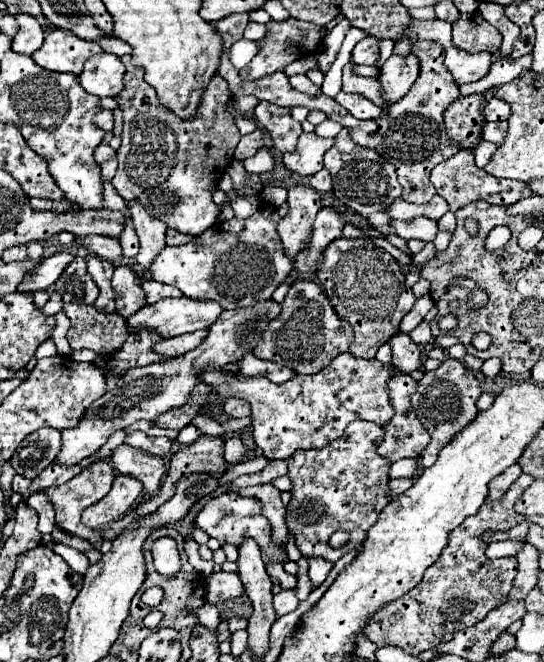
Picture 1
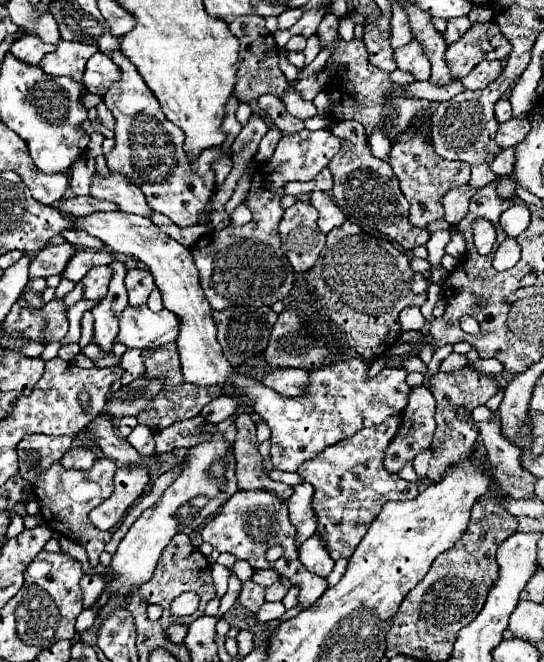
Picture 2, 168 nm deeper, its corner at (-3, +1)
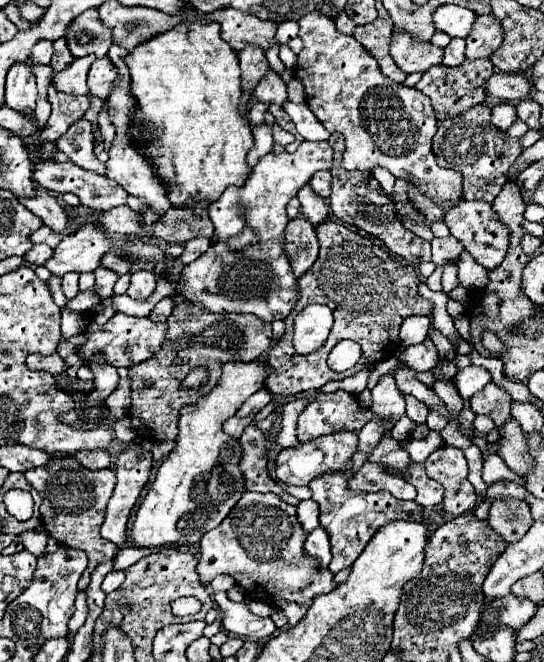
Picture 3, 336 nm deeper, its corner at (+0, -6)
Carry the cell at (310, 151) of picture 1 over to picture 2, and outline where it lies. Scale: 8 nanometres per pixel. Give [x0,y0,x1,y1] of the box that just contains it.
[191,129,339,311]

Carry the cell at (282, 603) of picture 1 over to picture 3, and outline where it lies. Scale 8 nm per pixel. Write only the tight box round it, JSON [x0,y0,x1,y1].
[214,592,276,640]

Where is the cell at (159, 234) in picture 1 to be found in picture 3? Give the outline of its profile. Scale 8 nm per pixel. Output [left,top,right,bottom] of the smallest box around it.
[32,160,128,210]

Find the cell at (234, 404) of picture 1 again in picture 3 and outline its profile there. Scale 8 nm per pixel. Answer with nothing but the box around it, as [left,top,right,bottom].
[240,424,300,506]

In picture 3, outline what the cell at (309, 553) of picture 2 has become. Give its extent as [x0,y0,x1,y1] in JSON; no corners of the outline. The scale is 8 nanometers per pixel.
[304,528,330,568]

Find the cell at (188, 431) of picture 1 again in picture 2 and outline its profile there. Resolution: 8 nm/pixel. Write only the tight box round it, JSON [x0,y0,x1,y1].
[201,393,243,423]

